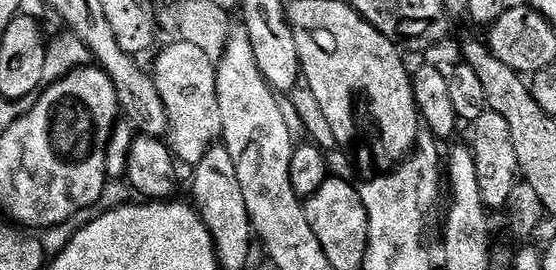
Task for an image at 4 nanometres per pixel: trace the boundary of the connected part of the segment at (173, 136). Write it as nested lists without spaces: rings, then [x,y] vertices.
[[[179,39],[154,60],[152,75],[168,114],[168,143],[183,165],[195,166],[222,137],[222,117],[216,92],[217,65],[197,46]]]

